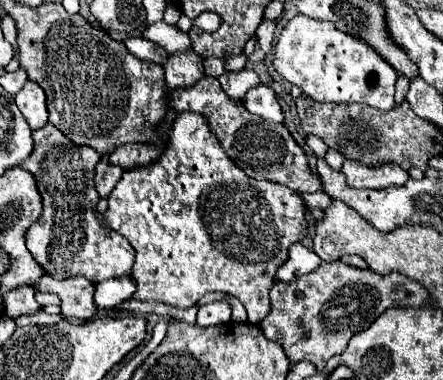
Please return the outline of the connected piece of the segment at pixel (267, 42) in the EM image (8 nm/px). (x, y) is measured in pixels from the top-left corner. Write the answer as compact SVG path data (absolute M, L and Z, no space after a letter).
M263 19L256 31L258 38L258 44L265 53L272 52L273 46L273 35L276 29L276 24L273 21Z

